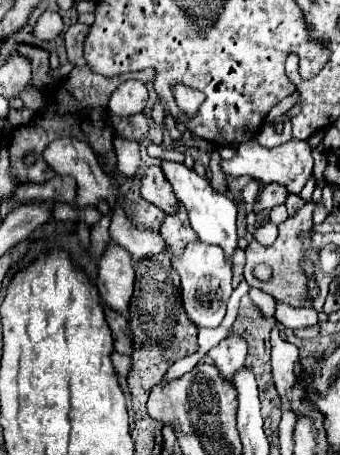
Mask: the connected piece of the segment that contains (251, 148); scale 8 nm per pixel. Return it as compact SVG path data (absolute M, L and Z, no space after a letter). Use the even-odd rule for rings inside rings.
M250 139L236 147L236 155L232 159L220 161L220 167L226 175L232 175L232 177L248 175L264 185L278 183L278 185L284 185L288 189L288 193L300 195L300 191L304 189L306 181L312 175L312 149L310 149L308 141L288 141L280 147L266 149L266 147L260 147L256 143L256 139Z

